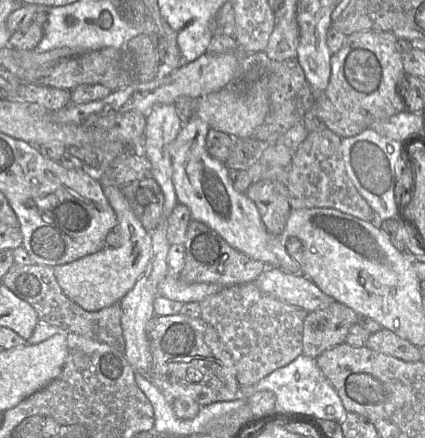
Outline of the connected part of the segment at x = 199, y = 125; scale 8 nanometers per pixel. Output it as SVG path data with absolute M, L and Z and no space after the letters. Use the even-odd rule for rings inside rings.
M193 114L169 147L178 202L190 209L192 219L213 229L232 248L263 262L267 267L278 267L277 257L269 248L268 231L255 203L234 188L226 164L207 152L206 136L209 129L206 122Z

